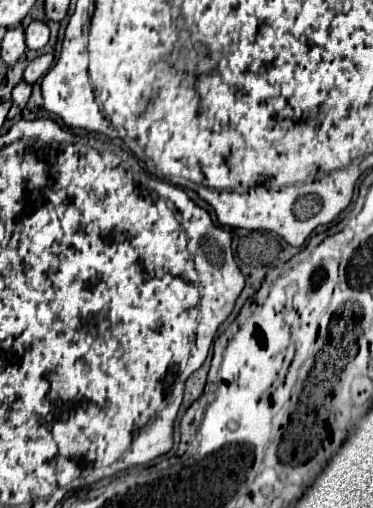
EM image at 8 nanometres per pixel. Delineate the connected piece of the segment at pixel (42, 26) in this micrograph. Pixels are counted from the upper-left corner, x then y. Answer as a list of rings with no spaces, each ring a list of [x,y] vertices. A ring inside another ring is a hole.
[[[32,20],[32,22],[24,28],[24,36],[26,36],[26,48],[28,48],[28,50],[40,50],[42,46],[46,46],[46,42],[48,42],[48,38],[50,38],[50,30],[48,30],[46,22]]]

